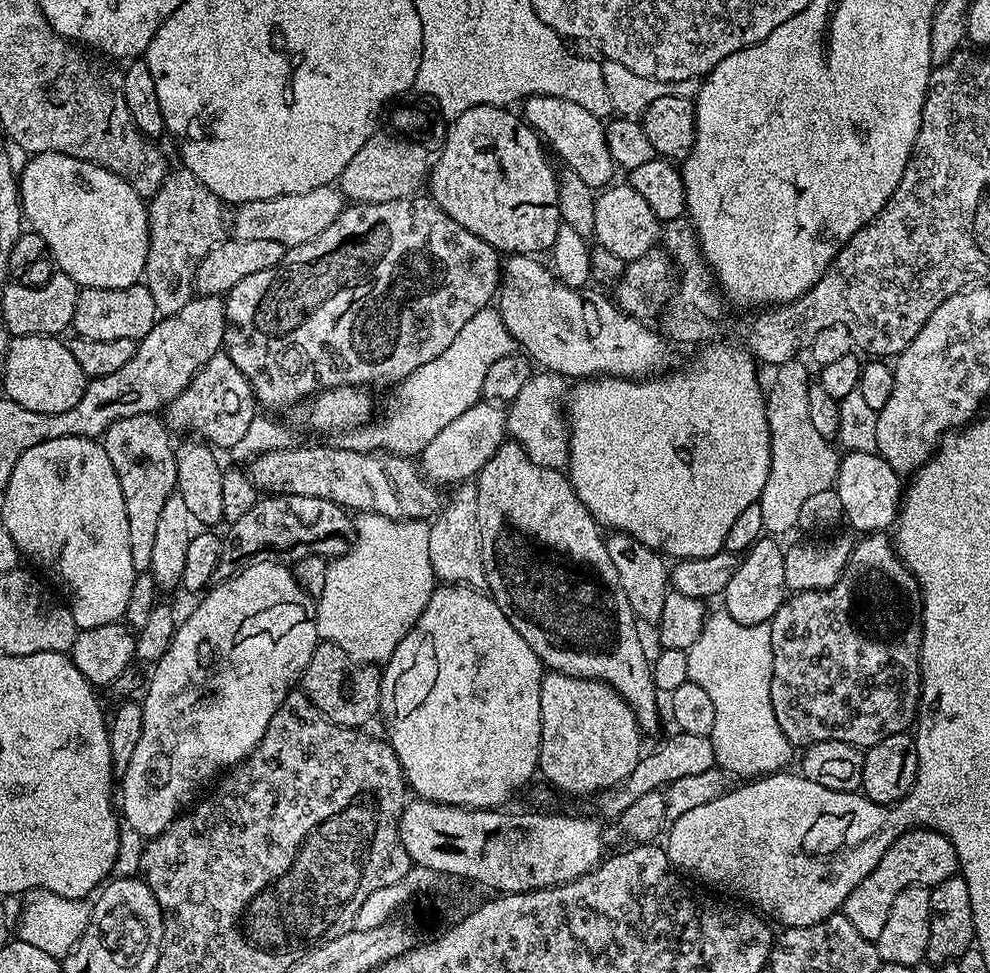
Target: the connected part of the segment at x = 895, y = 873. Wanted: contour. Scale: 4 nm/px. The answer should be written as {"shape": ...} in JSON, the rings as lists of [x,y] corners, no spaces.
{"shape":[[[913,828],[902,833],[886,850],[886,854],[882,854],[874,870],[870,870],[870,874],[866,874],[866,878],[862,878],[862,882],[858,882],[854,890],[850,890],[842,913],[862,938],[874,942],[878,934],[882,934],[882,922],[886,922],[888,907],[892,905],[898,893],[915,884],[941,884],[946,882],[946,878],[957,875],[959,871],[958,854],[941,832],[933,832],[931,828]]]}

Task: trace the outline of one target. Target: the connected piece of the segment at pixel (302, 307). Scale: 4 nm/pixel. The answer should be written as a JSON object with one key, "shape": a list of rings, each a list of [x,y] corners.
{"shape":[[[409,198],[406,200],[395,200],[394,202],[374,202],[373,204],[357,204],[349,203],[345,207],[342,214],[338,214],[338,218],[334,218],[334,222],[330,222],[330,226],[326,226],[326,230],[322,230],[322,234],[318,234],[318,238],[314,238],[310,242],[300,244],[297,248],[287,249],[282,258],[282,262],[278,262],[278,266],[274,266],[270,270],[258,270],[258,274],[250,274],[250,278],[242,278],[242,282],[238,282],[238,286],[234,286],[234,290],[230,290],[228,295],[223,297],[224,301],[224,347],[226,359],[229,364],[238,366],[238,370],[242,370],[242,374],[250,382],[252,393],[256,395],[256,403],[261,409],[267,410],[269,413],[284,412],[287,408],[303,405],[305,401],[316,395],[317,392],[324,392],[328,388],[364,388],[368,384],[392,384],[399,385],[410,374],[414,374],[414,370],[418,370],[418,366],[426,366],[426,362],[430,362],[434,358],[438,358],[438,354],[442,354],[442,350],[446,350],[446,346],[450,346],[450,342],[454,342],[454,338],[458,338],[458,330],[462,330],[462,326],[466,326],[466,322],[470,322],[470,318],[474,318],[474,314],[478,314],[482,309],[489,307],[497,299],[498,289],[500,286],[500,278],[502,275],[502,256],[497,252],[494,246],[490,246],[490,242],[486,242],[482,238],[478,238],[474,234],[470,234],[470,230],[466,230],[462,226],[458,226],[458,222],[454,222],[454,218],[450,218],[438,207],[433,204],[431,199]]]}

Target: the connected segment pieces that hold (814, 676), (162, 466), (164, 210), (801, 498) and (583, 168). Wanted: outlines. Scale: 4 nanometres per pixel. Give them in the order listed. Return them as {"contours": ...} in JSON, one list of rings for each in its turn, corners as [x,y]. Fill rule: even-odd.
{"contours":[[[[874,532],[871,534],[864,534],[859,537],[852,545],[852,552],[848,556],[846,566],[842,570],[842,574],[838,578],[838,582],[834,582],[834,586],[823,588],[817,592],[794,592],[791,593],[783,602],[782,606],[778,606],[778,610],[772,616],[770,621],[770,642],[772,643],[772,677],[770,678],[770,702],[774,706],[774,718],[778,718],[778,726],[782,730],[782,734],[786,734],[786,738],[793,746],[807,746],[814,742],[826,742],[833,740],[834,742],[846,742],[852,744],[861,750],[873,748],[878,741],[887,736],[898,736],[907,733],[913,727],[916,710],[920,706],[920,597],[917,592],[917,582],[912,577],[912,571],[901,562],[900,557],[897,556],[896,550],[891,539],[887,540],[887,535],[884,532]]],[[[150,412],[118,418],[102,437],[106,458],[110,458],[110,466],[114,466],[114,474],[118,474],[118,486],[122,486],[122,498],[126,498],[130,558],[134,558],[137,573],[151,569],[158,518],[162,515],[162,506],[166,506],[166,498],[176,492],[176,449],[171,438],[168,425],[159,415]]],[[[187,170],[169,171],[165,175],[162,186],[153,194],[148,204],[148,254],[142,283],[150,290],[154,298],[154,306],[161,317],[173,316],[182,310],[194,298],[196,287],[196,271],[198,262],[210,254],[214,246],[218,246],[226,238],[226,205],[219,200],[194,174]]],[[[797,358],[777,365],[772,384],[765,393],[768,434],[771,437],[771,468],[757,504],[762,510],[765,531],[776,536],[797,525],[798,512],[807,498],[835,483],[840,459],[839,453],[830,446],[829,439],[820,436],[811,423],[808,392],[812,378],[809,378],[808,370],[801,362]]],[[[530,96],[523,101],[522,108],[524,123],[530,125],[553,153],[556,151],[564,159],[563,167],[574,170],[574,174],[578,174],[586,186],[603,190],[613,183],[612,175],[618,171],[618,165],[614,149],[608,145],[606,124],[601,117],[590,114],[590,110],[578,106],[578,102],[553,96]]]]}

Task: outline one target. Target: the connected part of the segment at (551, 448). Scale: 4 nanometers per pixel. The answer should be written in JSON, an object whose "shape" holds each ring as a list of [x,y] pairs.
{"shape":[[[547,370],[537,371],[530,376],[526,384],[522,386],[522,390],[518,391],[518,396],[513,398],[512,403],[506,408],[507,435],[523,448],[525,454],[530,458],[530,462],[534,462],[538,466],[563,469],[568,462],[569,430],[560,400],[560,391],[563,390],[564,384],[566,388],[566,380],[563,376]]]}

